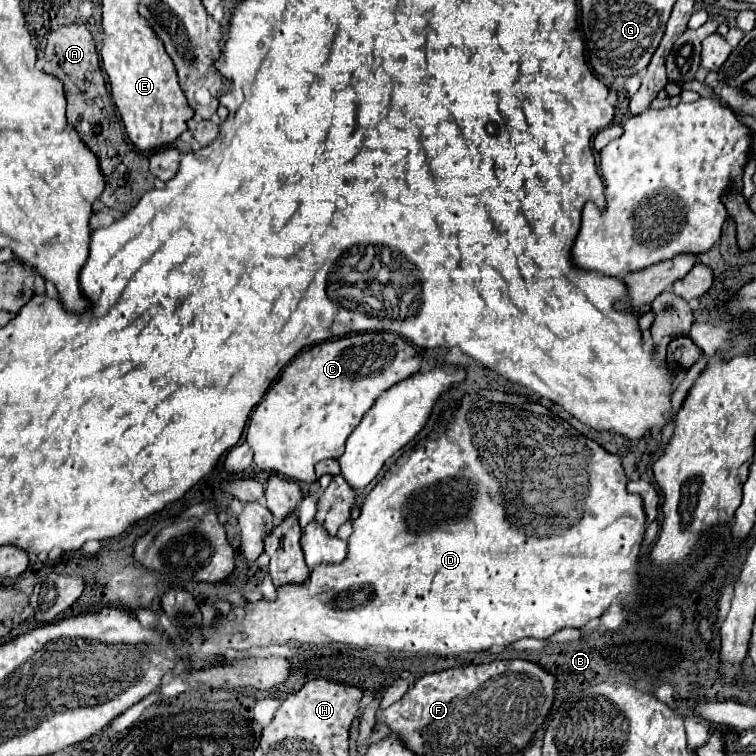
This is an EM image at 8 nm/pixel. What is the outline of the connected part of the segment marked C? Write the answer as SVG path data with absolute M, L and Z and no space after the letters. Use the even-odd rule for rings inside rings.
M371 331L307 347L283 369L283 373L277 377L267 395L251 413L247 427L247 443L251 443L251 449L255 453L255 465L261 471L279 473L287 479L307 483L315 481L315 463L323 459L339 459L345 451L347 437L359 425L359 419L371 409L371 403L375 403L375 399L387 387L419 371L421 361L421 353L397 333Z

